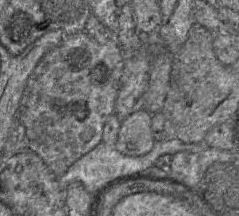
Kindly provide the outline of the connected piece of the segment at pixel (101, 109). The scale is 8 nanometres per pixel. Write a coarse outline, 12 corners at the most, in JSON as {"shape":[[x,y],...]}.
{"shape":[[67,35],[16,119],[57,178],[102,142],[123,50]]}

